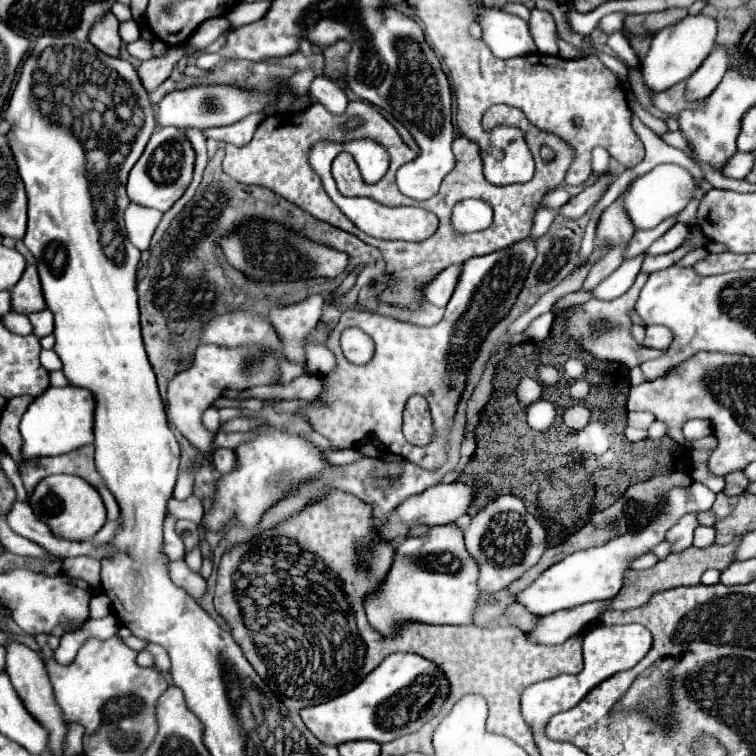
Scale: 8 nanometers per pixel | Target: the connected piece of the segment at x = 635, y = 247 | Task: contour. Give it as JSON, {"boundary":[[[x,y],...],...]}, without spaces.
{"boundary":[[[670,217],[670,219],[664,219],[658,227],[650,229],[650,231],[638,231],[638,233],[632,237],[632,241],[630,241],[628,249],[626,249],[626,257],[630,259],[630,257],[636,257],[636,255],[644,253],[660,235],[664,235],[664,233],[676,223],[676,219],[678,219],[678,217]]]}

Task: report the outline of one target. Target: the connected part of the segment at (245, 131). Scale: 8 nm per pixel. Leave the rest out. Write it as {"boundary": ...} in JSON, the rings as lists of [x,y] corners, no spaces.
{"boundary":[[[250,113],[246,115],[244,119],[240,119],[238,123],[232,123],[232,125],[226,125],[226,127],[212,127],[212,129],[204,129],[204,137],[208,139],[218,139],[218,141],[224,141],[224,143],[234,143],[234,145],[246,145],[256,127],[260,125],[260,121],[264,119],[262,113]]]}

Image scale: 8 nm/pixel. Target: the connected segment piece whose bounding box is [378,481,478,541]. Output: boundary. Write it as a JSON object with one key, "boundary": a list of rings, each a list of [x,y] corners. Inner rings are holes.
{"boundary":[[[460,481],[448,483],[448,485],[446,485],[446,483],[438,483],[438,485],[430,487],[430,489],[426,489],[424,493],[406,499],[406,501],[390,515],[388,523],[378,529],[378,533],[380,533],[384,539],[394,541],[394,539],[406,537],[406,533],[408,533],[408,529],[410,529],[412,525],[424,523],[424,525],[432,527],[432,525],[454,523],[458,517],[462,517],[462,515],[468,513],[470,505],[472,505],[472,501],[474,501],[474,497],[476,497],[476,493],[478,493],[478,485],[468,485],[468,483],[460,483]]]}

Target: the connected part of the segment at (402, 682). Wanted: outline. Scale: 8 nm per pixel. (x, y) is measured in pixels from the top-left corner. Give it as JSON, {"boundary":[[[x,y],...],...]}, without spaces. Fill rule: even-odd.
{"boundary":[[[392,653],[378,669],[370,671],[352,691],[326,703],[300,711],[306,727],[326,745],[370,739],[378,743],[394,741],[402,735],[416,733],[442,709],[448,695],[448,683],[438,665],[416,653]]]}

